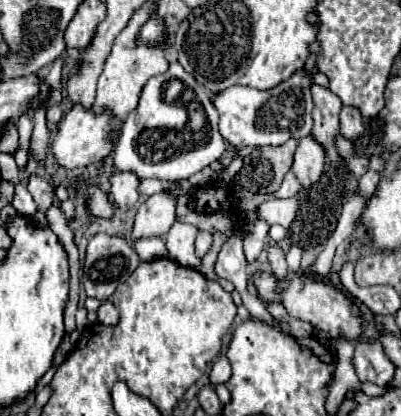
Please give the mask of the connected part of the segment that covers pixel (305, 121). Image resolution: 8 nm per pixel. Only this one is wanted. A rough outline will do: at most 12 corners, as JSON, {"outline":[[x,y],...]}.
{"outline":[[313,76],[271,90],[217,94],[219,132],[235,148],[311,134]]}

